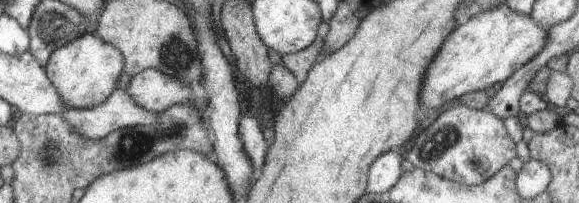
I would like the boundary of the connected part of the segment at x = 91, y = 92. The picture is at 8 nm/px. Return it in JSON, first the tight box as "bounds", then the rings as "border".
{"bounds":[44,31,123,109],"border":[[[87,31],[76,40],[56,49],[44,68],[67,108],[91,109],[105,103],[112,95],[111,91],[115,92],[117,79],[123,73],[123,58],[116,46]]]}

